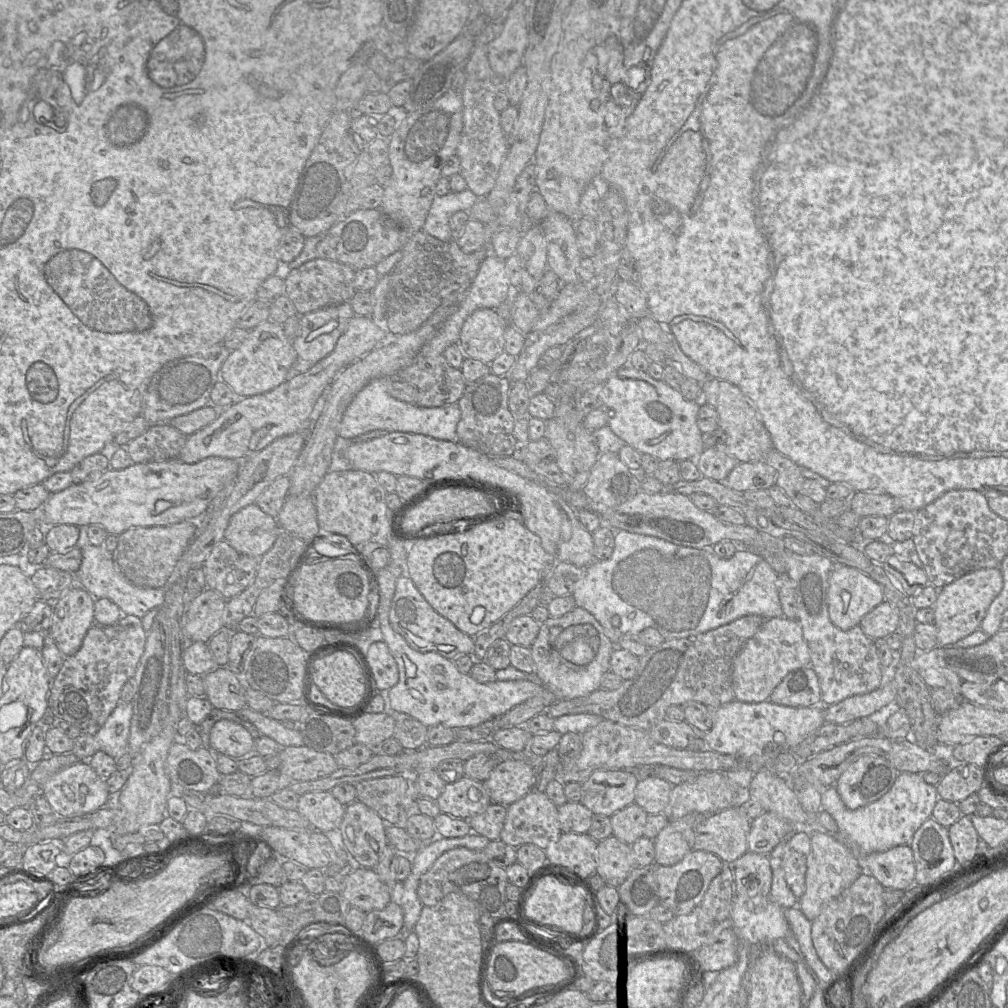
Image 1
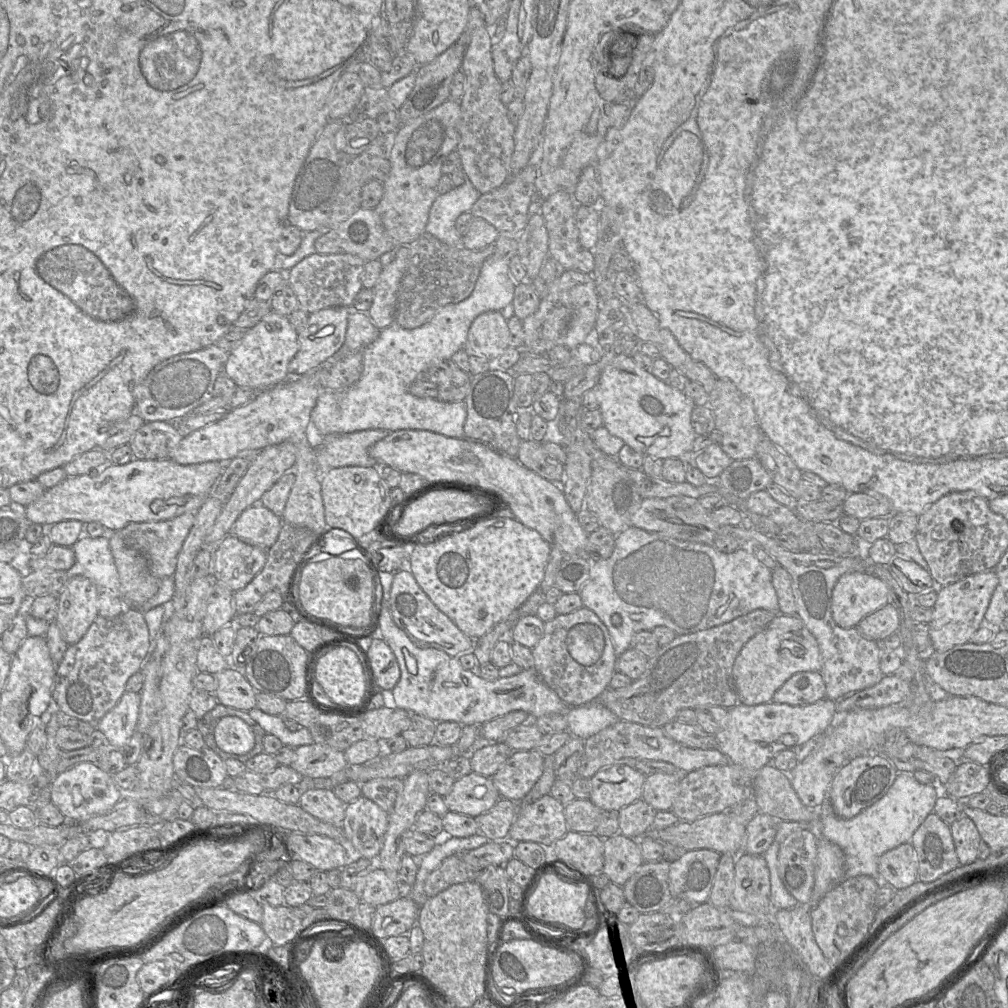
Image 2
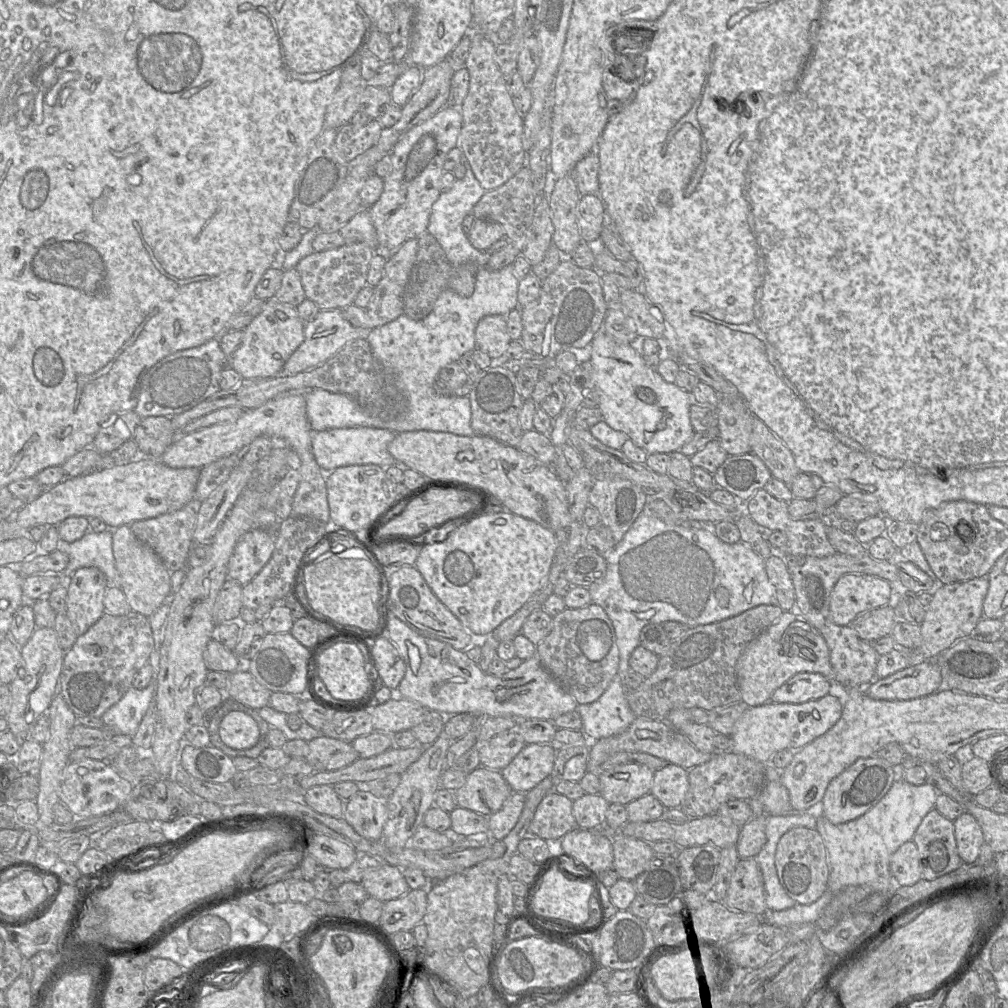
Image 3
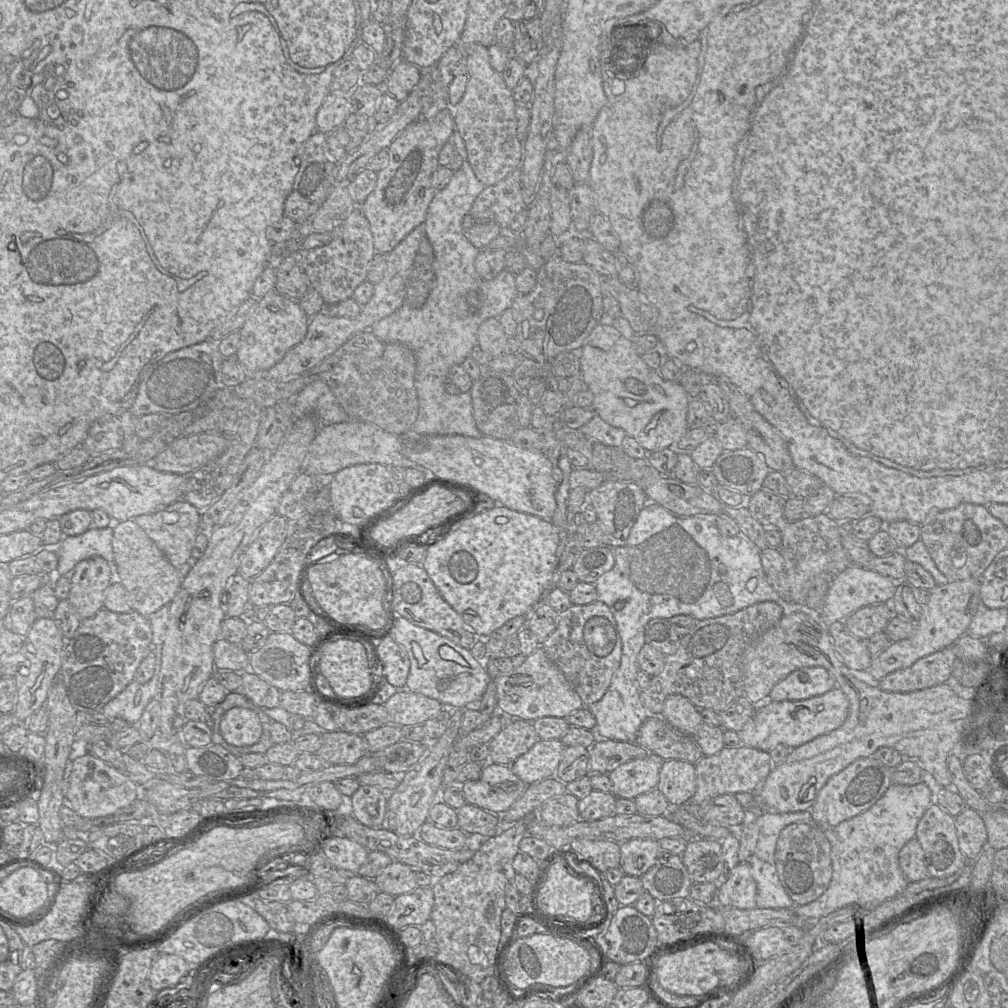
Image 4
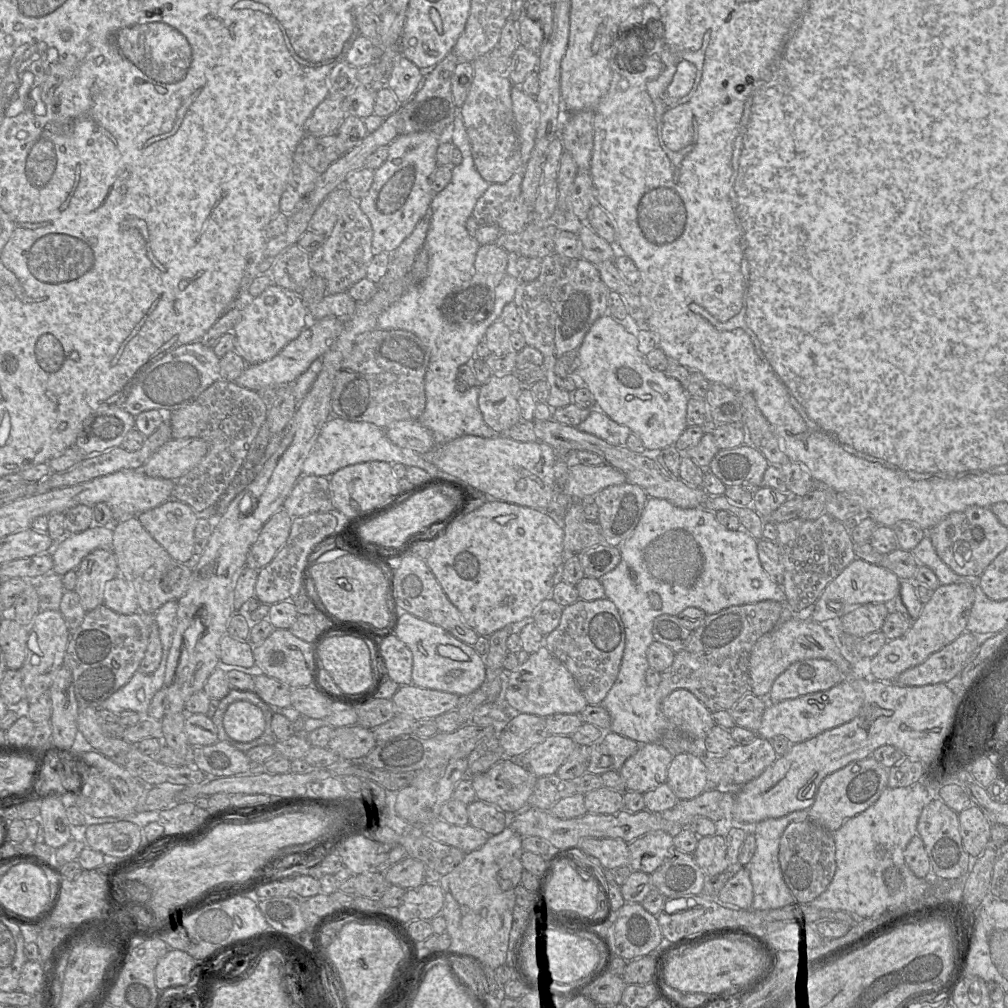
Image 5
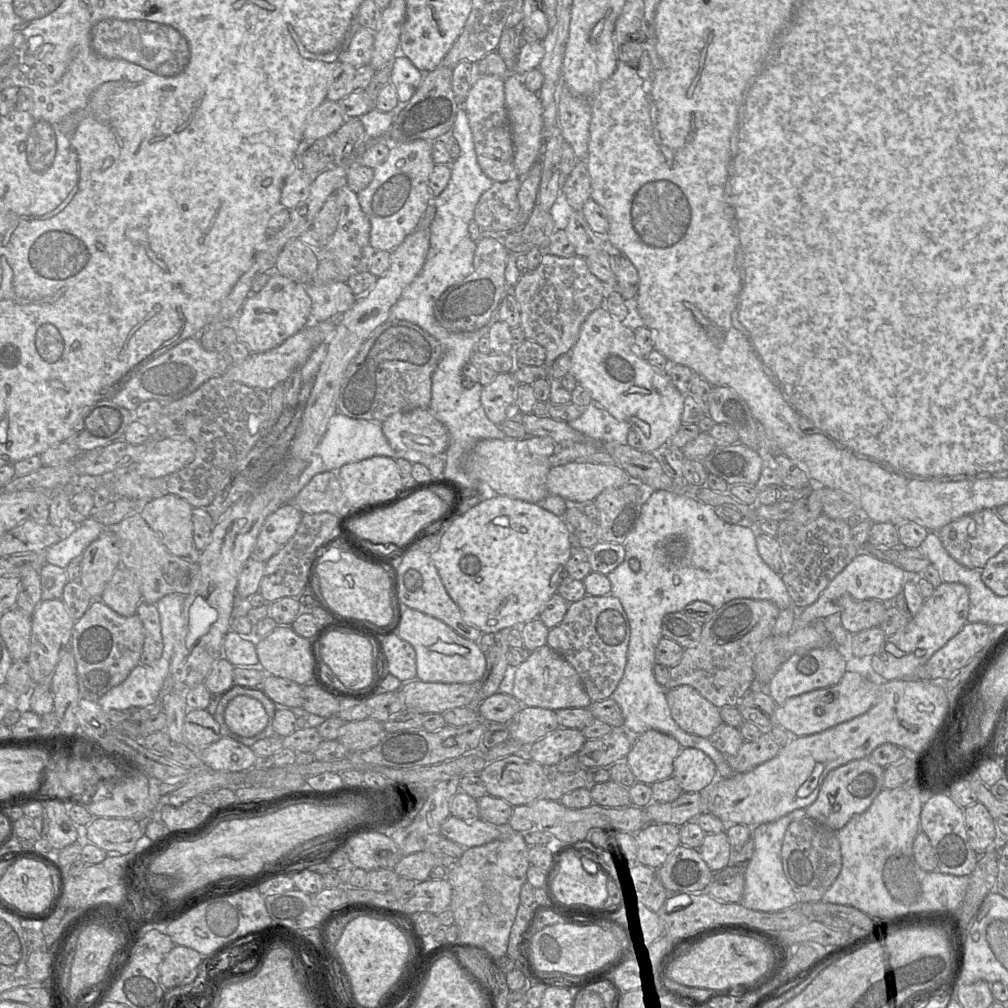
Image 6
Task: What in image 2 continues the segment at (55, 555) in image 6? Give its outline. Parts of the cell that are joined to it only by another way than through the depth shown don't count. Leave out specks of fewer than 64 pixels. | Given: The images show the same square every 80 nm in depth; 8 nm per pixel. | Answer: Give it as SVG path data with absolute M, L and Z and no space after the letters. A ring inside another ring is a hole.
M109 534L79 539L71 548L75 553L75 563L66 571L69 578L84 576L100 590L120 596L119 574L110 549Z

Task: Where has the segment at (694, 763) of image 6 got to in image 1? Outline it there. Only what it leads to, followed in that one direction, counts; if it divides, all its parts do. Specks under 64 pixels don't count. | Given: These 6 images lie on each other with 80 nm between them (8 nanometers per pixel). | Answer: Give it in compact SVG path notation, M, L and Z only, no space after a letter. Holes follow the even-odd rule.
M657 776L640 777L635 803L648 814L661 814L669 803L672 784Z

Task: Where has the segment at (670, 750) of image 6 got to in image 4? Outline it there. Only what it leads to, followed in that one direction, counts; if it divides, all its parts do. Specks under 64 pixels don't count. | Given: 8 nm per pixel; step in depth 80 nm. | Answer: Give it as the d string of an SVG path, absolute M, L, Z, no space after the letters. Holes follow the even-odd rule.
M650 753L645 758L620 765L608 774L613 786L612 793L617 798L635 799L657 788L664 761L659 755Z

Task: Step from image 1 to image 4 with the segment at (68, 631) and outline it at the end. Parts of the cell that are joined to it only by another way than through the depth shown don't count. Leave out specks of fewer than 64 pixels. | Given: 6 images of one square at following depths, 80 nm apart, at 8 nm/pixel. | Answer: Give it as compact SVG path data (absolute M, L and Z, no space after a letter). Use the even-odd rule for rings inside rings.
M94 556L76 565L70 574L68 599L82 620L104 608L106 590L114 580L110 564L102 557Z

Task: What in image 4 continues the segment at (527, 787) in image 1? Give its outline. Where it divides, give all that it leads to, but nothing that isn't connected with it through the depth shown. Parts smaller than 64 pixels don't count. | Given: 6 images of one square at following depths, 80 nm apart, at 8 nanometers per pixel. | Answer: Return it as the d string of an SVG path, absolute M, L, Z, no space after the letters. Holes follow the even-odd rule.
M560 739L539 740L510 767L528 786L554 777L564 750L565 746Z

